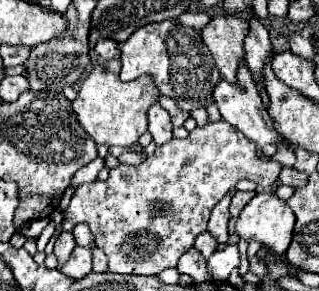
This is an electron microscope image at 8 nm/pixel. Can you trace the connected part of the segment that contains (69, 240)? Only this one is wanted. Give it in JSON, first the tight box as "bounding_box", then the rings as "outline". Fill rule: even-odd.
{"bounding_box":[54,232,76,266],"outline":[[[60,232],[60,234],[56,236],[54,256],[58,258],[58,264],[60,264],[60,266],[62,266],[62,264],[64,264],[64,262],[70,258],[70,254],[72,254],[74,246],[76,246],[76,242],[74,242],[72,232]]]}

